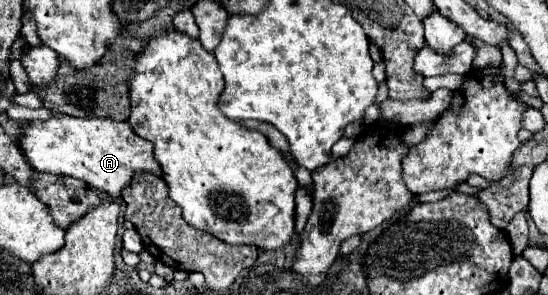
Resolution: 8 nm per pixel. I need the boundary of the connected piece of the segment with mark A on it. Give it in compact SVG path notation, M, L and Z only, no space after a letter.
M56 114L44 122L30 122L24 128L24 136L18 144L34 170L84 180L90 188L106 192L114 198L122 198L122 190L128 188L128 184L132 184L134 176L140 172L162 176L160 164L156 164L156 158L152 156L152 144L148 144L144 138L138 138L128 122Z

